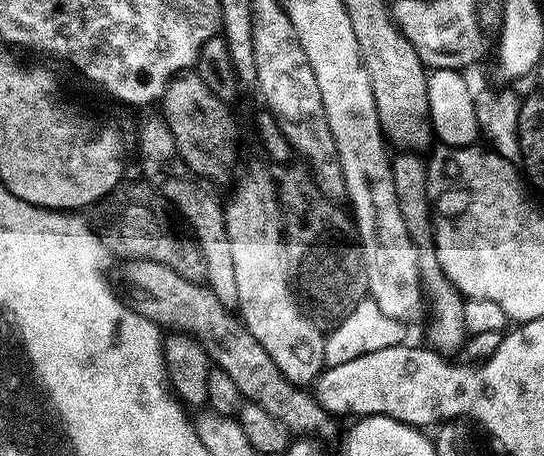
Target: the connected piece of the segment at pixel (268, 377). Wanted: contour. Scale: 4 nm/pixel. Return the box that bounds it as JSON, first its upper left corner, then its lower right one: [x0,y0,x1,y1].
[129,258,336,438]

